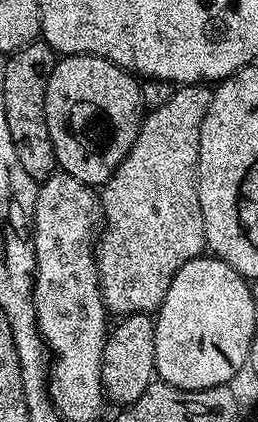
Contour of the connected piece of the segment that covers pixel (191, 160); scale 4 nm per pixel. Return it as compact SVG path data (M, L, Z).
M206 84L178 86L173 99L169 99L169 103L164 103L162 107L150 110L144 116L143 125L139 128L139 134L129 151L129 155L125 155L125 159L119 164L115 174L101 186L101 204L105 228L97 242L95 265L99 269L99 290L103 292L103 302L107 304L107 308L112 314L154 314L158 310L159 304L165 299L165 295L169 291L169 283L175 278L177 271L181 267L185 267L185 263L189 263L189 259L204 256L207 240L205 239L205 227L199 206L199 144L201 143L201 123L205 119L205 111L209 111L211 94L212 90Z

